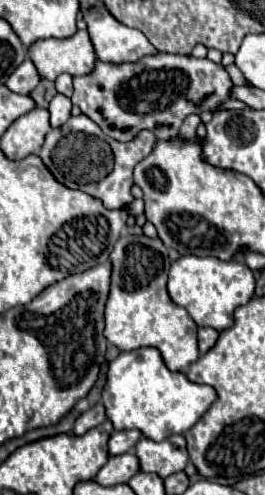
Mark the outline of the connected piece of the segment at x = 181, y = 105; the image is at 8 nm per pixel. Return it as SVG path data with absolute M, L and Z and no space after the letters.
M152 54L132 64L104 64L98 62L94 72L88 76L74 78L74 96L72 104L82 110L92 122L96 122L102 132L118 142L130 142L142 130L154 132L158 140L172 140L178 136L178 130L186 116L202 114L202 112L216 112L224 102L232 96L232 80L222 64L214 64L208 58L194 58L184 54Z

